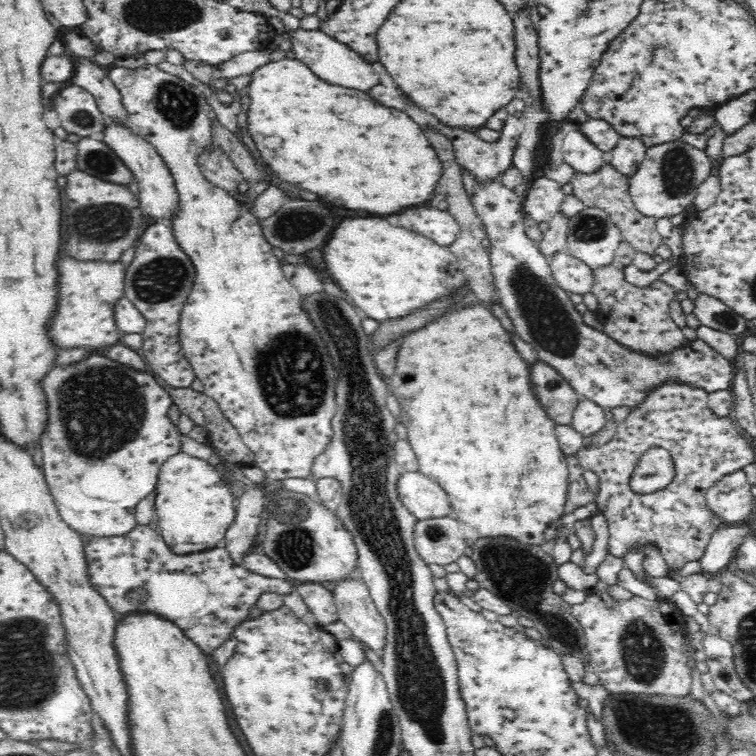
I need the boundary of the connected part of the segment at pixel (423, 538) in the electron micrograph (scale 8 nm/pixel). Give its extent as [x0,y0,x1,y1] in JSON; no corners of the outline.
[414,515,466,566]

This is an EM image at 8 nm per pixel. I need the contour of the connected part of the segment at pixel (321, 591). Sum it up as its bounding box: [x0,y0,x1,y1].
[296,582,338,626]

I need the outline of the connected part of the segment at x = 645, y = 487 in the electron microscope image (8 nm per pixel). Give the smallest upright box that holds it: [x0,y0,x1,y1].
[630,449,676,494]

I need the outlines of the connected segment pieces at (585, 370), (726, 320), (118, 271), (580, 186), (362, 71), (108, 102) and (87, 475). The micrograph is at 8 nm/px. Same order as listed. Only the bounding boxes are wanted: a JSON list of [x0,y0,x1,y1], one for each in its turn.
[[470,177,732,408],[693,293,746,337],[54,256,126,349],[570,155,663,254],[283,27,378,90],[72,58,128,124],[42,354,182,538]]

